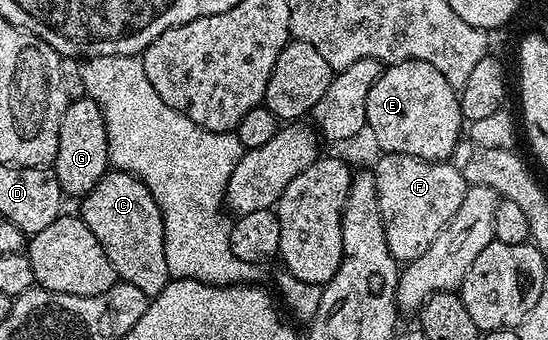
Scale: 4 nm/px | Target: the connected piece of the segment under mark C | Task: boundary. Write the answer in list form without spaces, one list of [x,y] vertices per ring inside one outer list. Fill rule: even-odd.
[[[112,169],[100,178],[89,195],[83,196],[81,203],[84,204],[78,208],[78,214],[98,237],[102,249],[106,249],[106,257],[110,257],[117,276],[142,289],[149,297],[160,295],[170,282],[164,248],[164,218],[148,186],[135,175]]]

